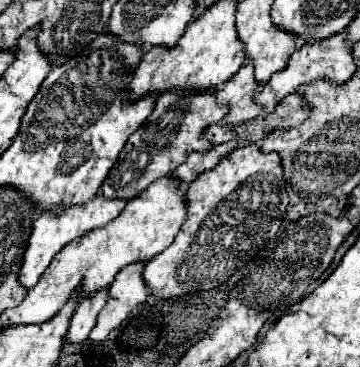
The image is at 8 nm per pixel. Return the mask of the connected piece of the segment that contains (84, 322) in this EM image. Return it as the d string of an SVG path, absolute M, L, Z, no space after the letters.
M102 288L80 302L66 334L68 342L84 342L90 336L90 330L96 326L100 310L106 306L106 300L108 300L108 288Z

